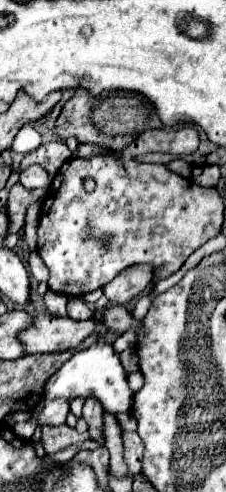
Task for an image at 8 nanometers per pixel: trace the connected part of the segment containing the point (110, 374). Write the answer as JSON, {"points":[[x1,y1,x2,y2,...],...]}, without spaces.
{"points":[[98,341,96,345,78,351,70,361,66,361,50,379,48,385,44,385,44,401,52,401,52,399,68,399,72,401,74,397,96,397,102,407,112,413,128,413,132,409,132,397,134,393,128,387,126,381,126,371,120,365,118,353,112,349,110,343,102,343]]}

